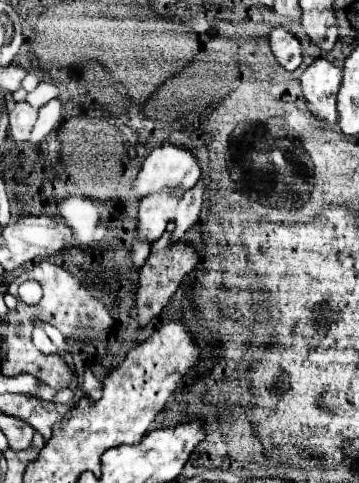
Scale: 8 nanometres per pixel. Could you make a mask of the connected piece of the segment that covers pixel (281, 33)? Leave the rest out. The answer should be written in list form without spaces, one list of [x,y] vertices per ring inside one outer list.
[[[275,26],[269,34],[271,50],[275,52],[275,58],[281,66],[287,70],[295,70],[303,60],[303,46],[297,36],[293,36],[285,26]]]

